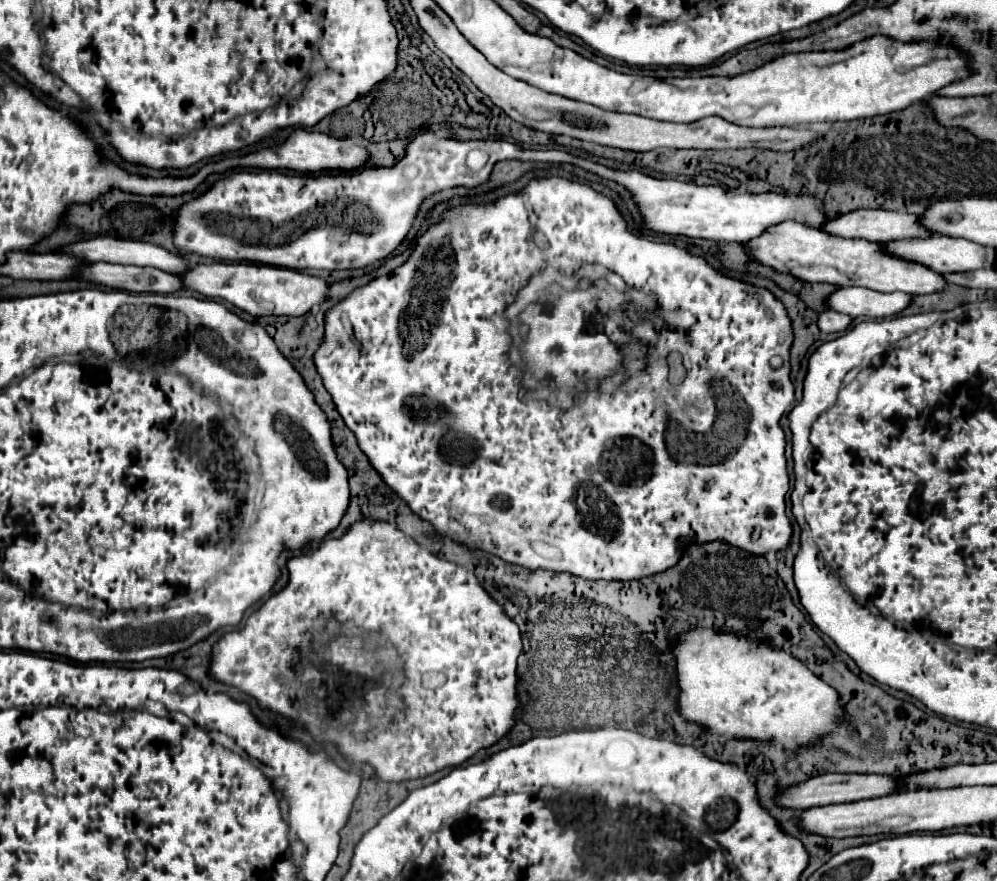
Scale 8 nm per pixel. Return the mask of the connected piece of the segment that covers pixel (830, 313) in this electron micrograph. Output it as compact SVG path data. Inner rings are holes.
M824 310L818 314L818 328L826 334L830 332L844 332L850 324L850 316L846 314L840 314L840 312L834 312L834 310Z

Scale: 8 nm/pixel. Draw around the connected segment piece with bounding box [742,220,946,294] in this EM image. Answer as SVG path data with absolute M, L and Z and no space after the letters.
M788 220L786 224L776 224L770 232L748 240L742 244L752 260L770 266L782 274L792 274L794 278L814 278L808 282L828 282L834 286L866 286L876 292L906 292L906 294L932 294L944 288L946 280L916 262L898 260L894 256L882 254L876 242L866 240L852 240L824 234L816 228L810 228L800 222Z

